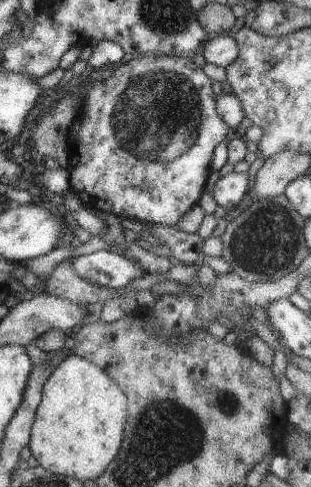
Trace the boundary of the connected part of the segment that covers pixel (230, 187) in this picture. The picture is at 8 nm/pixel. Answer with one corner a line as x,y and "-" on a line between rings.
233,171
216,180
211,195
217,206
227,210
242,199
246,189
248,189
248,174

